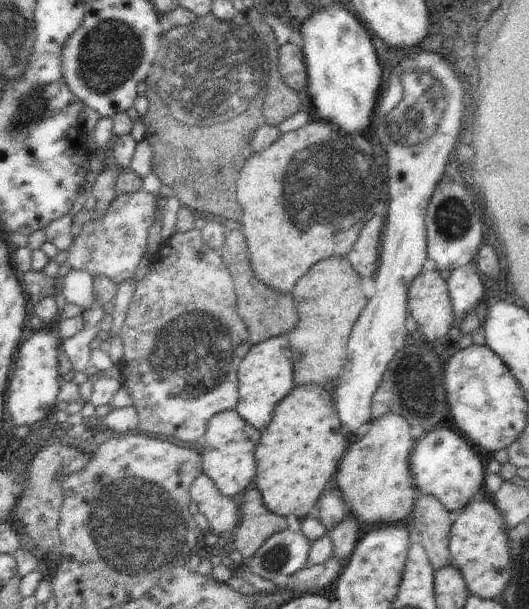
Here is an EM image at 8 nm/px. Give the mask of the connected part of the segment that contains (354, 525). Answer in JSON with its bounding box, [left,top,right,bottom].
[329,513,361,568]

